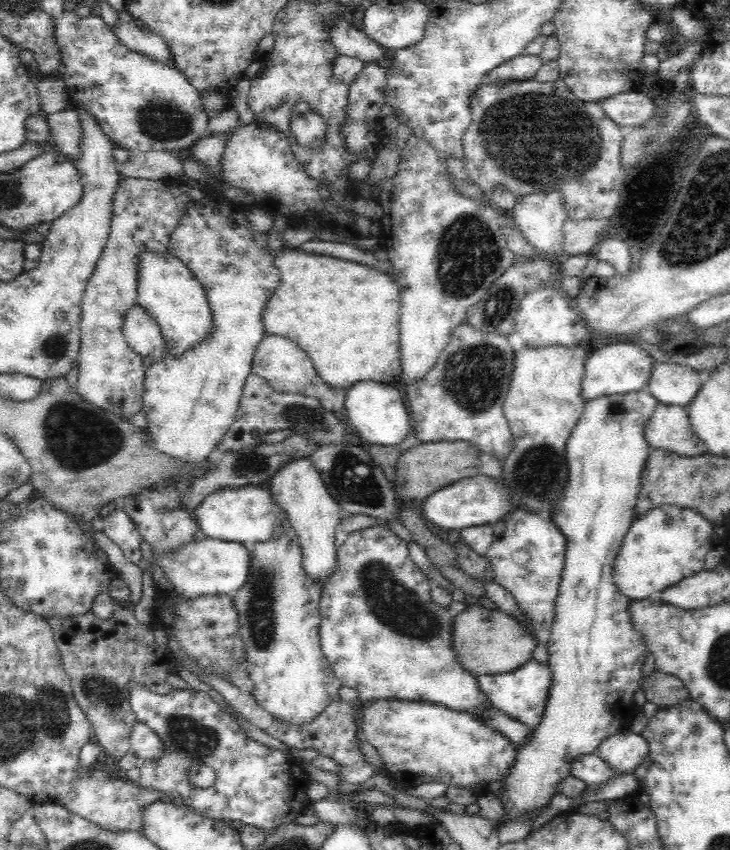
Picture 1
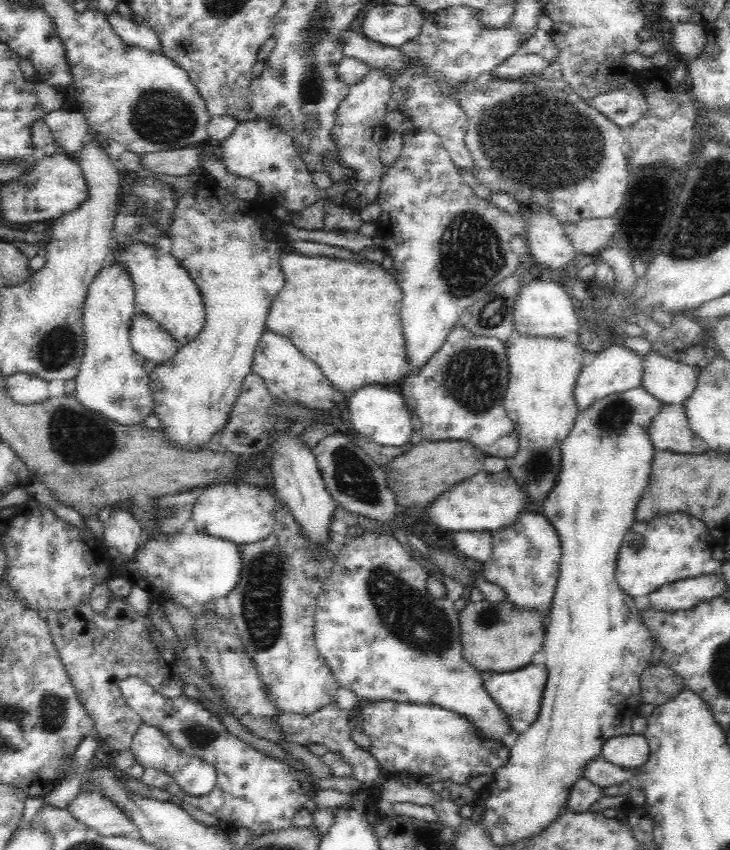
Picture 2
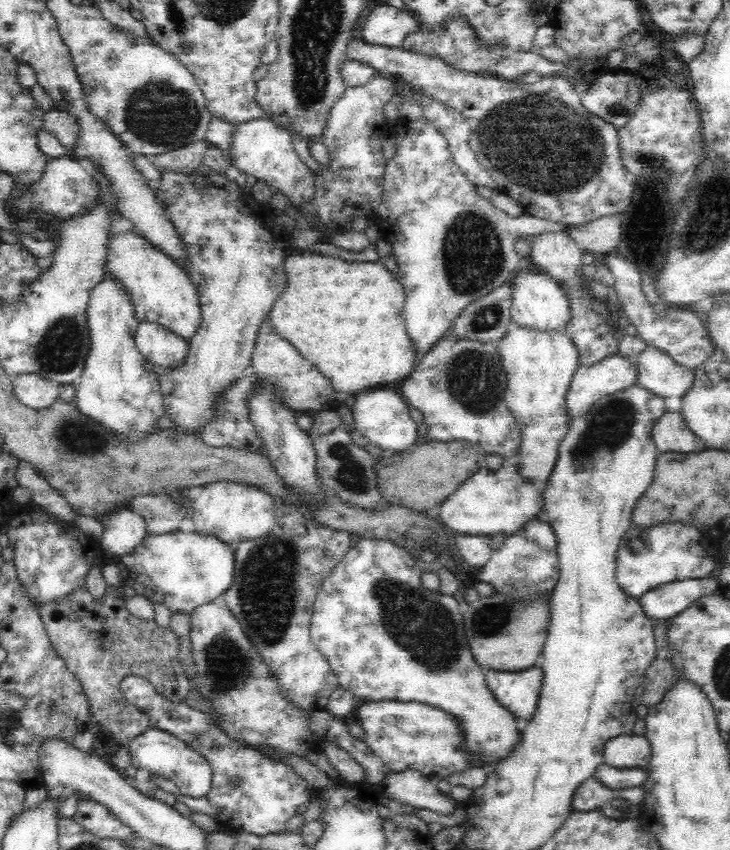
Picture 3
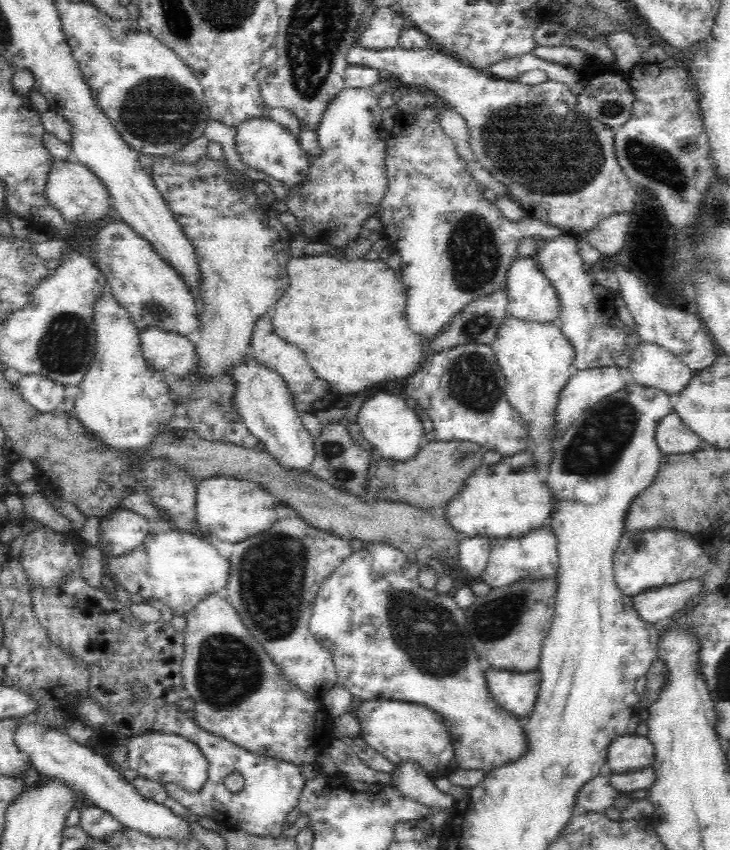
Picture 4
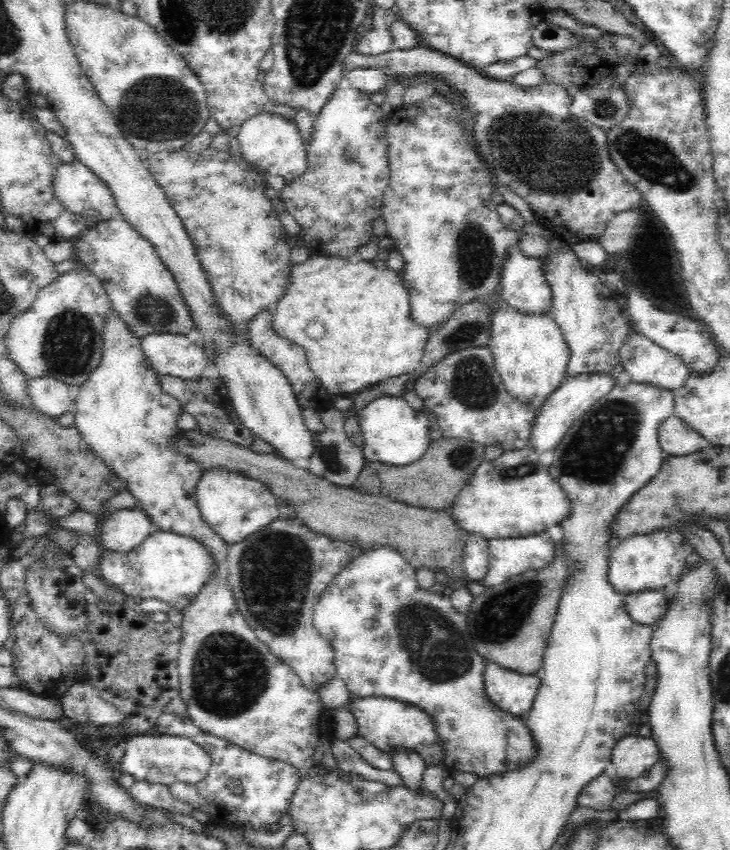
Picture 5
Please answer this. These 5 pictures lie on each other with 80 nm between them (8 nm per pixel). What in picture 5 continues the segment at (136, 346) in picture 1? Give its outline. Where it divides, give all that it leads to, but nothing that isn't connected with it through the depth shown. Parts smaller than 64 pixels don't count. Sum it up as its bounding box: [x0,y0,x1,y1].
[141,332,209,380]

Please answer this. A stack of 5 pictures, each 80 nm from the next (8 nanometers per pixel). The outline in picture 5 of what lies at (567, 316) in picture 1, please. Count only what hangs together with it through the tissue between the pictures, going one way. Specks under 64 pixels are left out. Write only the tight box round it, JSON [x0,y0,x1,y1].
[498,246,553,316]

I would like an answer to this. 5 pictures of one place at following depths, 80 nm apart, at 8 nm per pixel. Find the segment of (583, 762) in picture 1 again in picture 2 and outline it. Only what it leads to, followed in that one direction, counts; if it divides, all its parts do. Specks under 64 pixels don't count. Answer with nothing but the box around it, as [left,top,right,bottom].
[582,755,634,788]

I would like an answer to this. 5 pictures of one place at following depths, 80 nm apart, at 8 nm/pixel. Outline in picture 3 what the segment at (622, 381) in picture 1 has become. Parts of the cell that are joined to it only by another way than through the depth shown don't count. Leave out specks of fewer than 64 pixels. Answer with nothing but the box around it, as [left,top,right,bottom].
[567,352,638,419]

